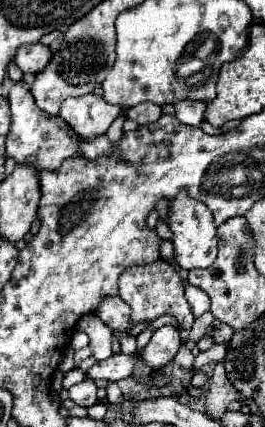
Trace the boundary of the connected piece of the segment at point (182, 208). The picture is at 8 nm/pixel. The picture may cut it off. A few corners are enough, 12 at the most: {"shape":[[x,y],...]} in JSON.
{"shape":[[183,192],[171,204],[175,264],[209,268],[217,256],[211,210]]}

